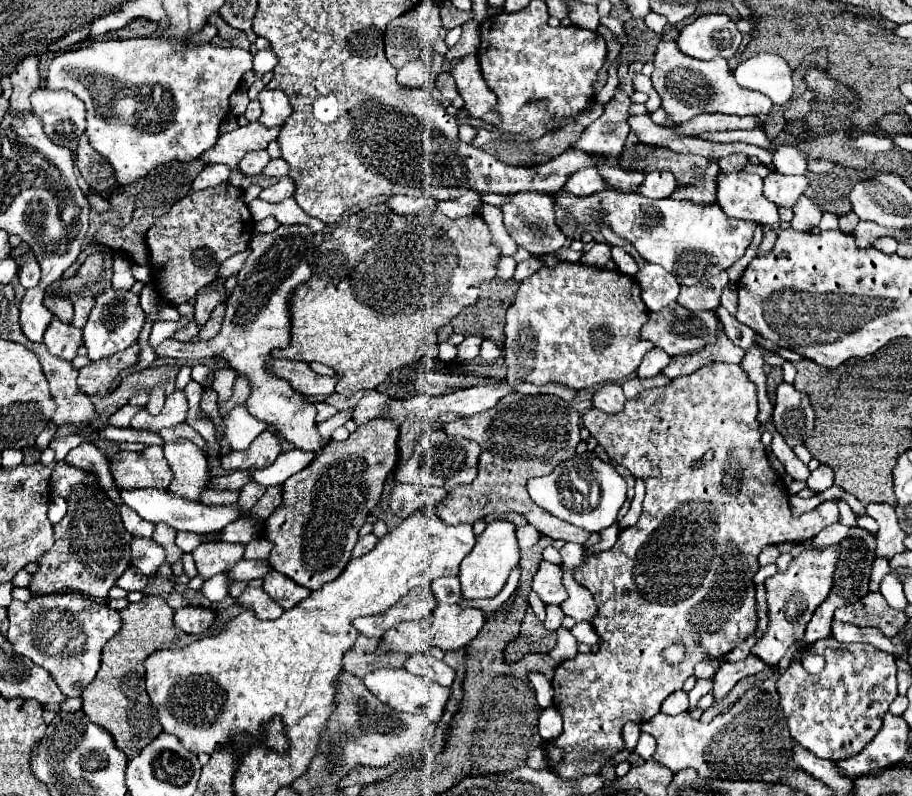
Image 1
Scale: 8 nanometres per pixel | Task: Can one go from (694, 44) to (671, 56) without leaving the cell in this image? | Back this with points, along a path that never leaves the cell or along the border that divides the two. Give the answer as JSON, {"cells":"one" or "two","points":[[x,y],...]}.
{"cells":"two","points":[[675,41],[679,51],[689,57],[703,61],[710,61],[717,57],[723,57],[723,59],[728,60]]}

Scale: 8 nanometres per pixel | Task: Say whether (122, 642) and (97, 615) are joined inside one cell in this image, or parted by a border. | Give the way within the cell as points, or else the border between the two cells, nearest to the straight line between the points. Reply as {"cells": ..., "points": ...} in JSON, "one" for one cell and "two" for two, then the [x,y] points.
{"cells":"two","points":[[80,697],[81,693],[97,676],[97,671],[99,671],[101,666],[101,653],[105,643],[112,639],[122,627],[119,612]]}

